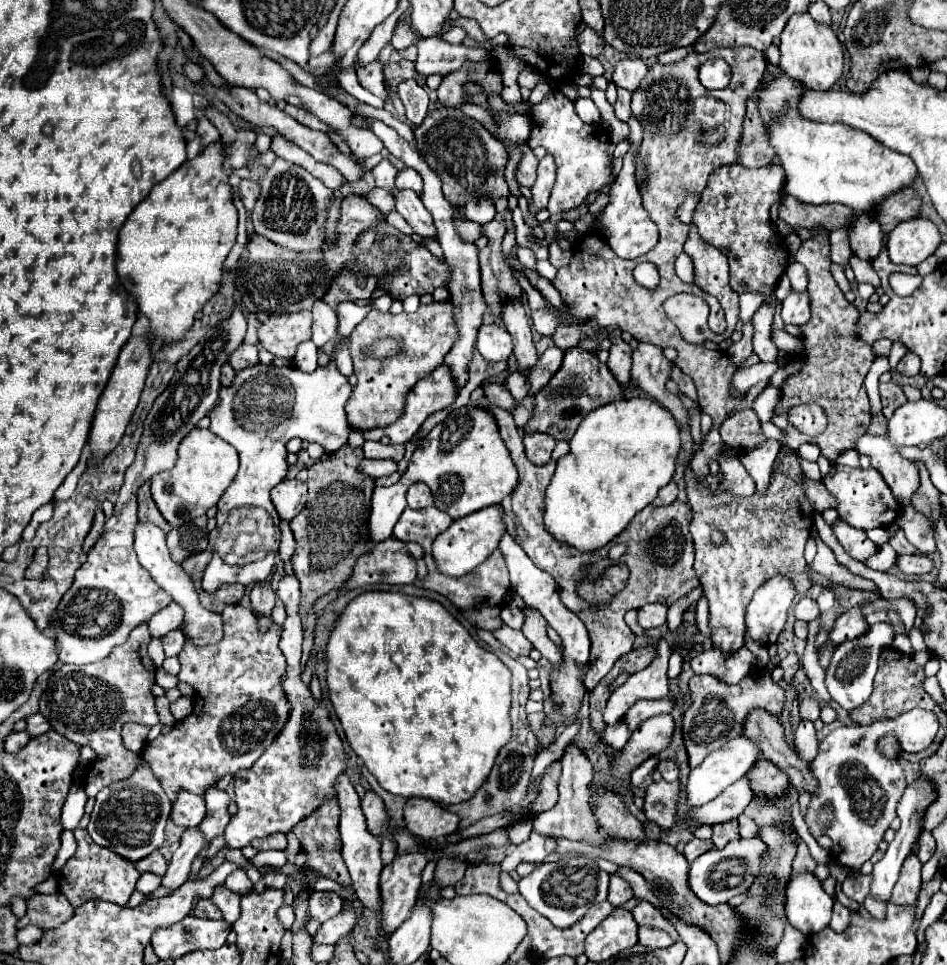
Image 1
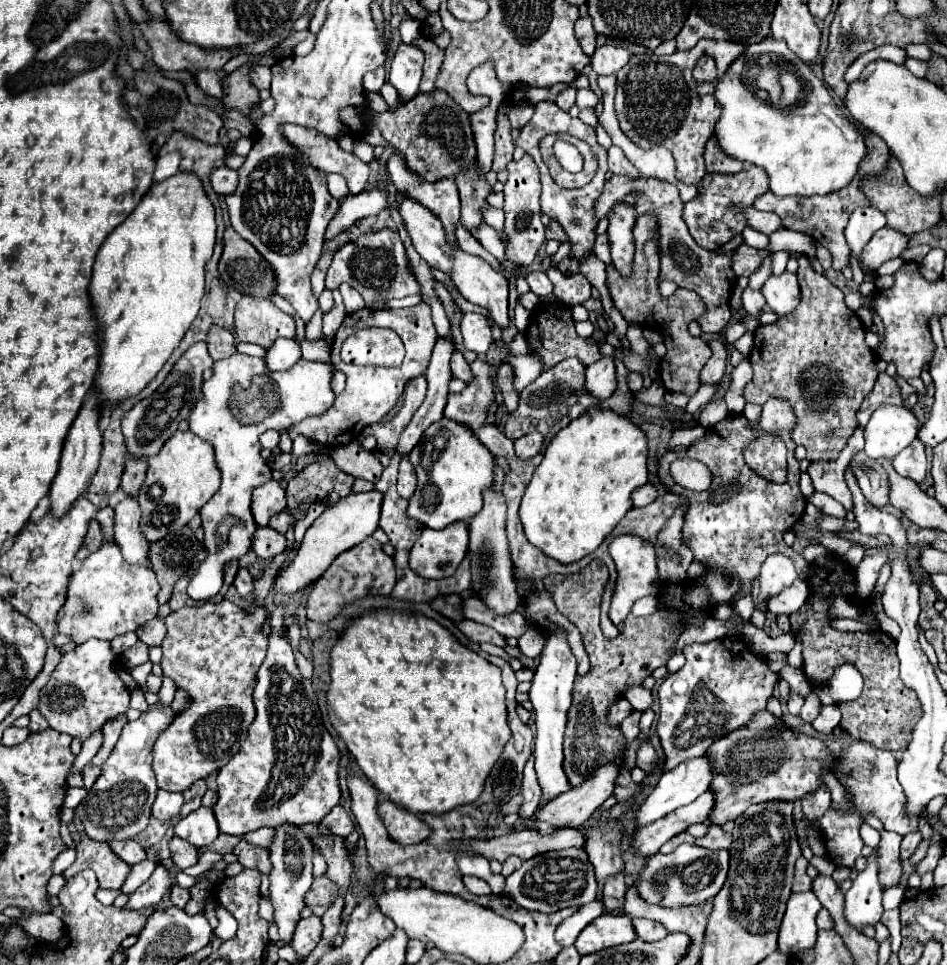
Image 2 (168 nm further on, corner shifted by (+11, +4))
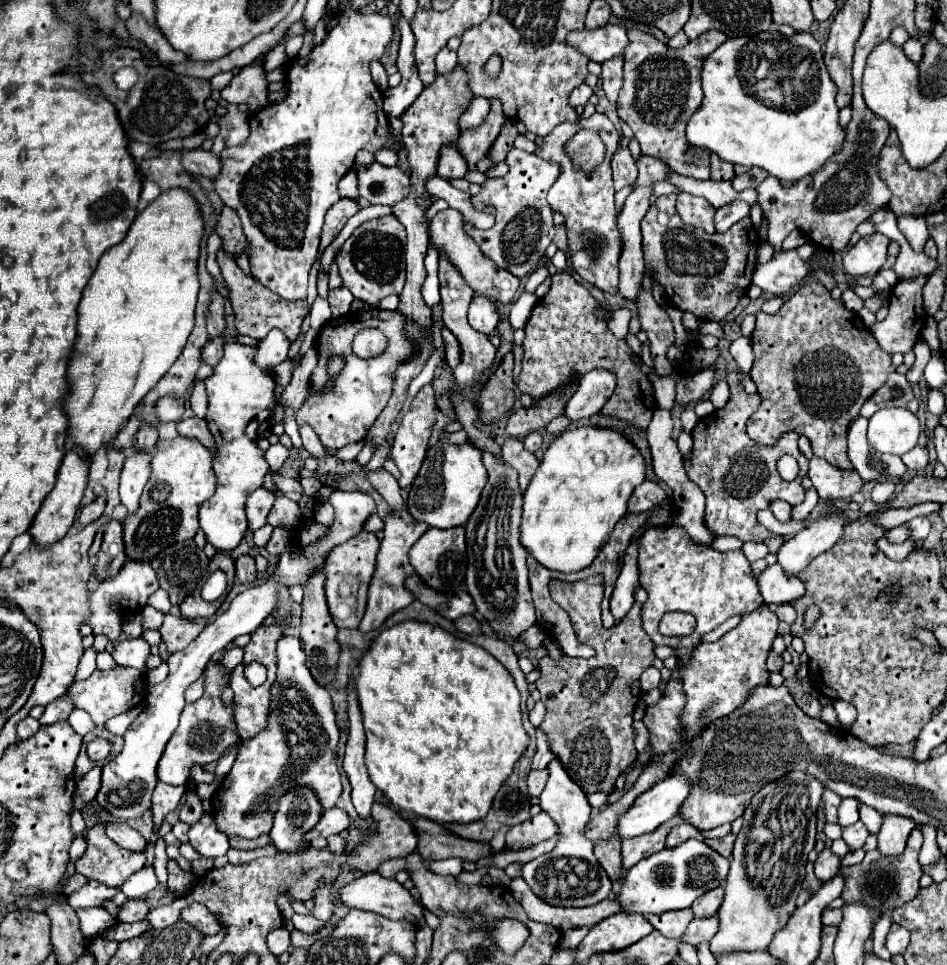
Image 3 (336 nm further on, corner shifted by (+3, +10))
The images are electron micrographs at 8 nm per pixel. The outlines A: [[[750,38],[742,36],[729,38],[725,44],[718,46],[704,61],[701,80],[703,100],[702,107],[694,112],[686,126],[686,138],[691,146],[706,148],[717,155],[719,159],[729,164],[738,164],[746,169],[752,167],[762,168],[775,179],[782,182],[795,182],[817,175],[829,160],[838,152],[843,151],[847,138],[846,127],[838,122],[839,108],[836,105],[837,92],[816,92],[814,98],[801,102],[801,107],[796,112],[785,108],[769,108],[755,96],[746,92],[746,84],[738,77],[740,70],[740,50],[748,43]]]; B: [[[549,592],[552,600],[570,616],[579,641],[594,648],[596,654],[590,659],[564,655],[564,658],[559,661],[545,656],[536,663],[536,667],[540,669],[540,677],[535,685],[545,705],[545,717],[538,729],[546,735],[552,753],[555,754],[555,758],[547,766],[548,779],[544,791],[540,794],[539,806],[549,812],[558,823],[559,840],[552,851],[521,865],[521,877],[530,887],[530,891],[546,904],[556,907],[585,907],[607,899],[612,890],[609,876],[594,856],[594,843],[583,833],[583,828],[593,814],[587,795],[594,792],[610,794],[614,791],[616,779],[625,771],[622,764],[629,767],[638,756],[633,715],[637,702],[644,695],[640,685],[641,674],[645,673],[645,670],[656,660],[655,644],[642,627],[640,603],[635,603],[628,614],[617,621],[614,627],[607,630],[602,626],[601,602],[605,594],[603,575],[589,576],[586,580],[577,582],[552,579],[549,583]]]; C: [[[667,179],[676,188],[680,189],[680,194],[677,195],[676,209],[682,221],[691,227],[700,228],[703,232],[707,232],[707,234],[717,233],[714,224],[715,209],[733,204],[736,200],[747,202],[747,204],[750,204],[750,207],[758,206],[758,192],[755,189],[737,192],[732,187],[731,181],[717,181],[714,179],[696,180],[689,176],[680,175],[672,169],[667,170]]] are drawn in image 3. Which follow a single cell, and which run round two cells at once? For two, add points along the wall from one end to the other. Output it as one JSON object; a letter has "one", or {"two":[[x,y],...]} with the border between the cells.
{"A":"one","B":{"two":[[555,757],[561,762],[566,774],[586,795]]},"C":{"two":[[680,191],[703,197],[714,209]]}}

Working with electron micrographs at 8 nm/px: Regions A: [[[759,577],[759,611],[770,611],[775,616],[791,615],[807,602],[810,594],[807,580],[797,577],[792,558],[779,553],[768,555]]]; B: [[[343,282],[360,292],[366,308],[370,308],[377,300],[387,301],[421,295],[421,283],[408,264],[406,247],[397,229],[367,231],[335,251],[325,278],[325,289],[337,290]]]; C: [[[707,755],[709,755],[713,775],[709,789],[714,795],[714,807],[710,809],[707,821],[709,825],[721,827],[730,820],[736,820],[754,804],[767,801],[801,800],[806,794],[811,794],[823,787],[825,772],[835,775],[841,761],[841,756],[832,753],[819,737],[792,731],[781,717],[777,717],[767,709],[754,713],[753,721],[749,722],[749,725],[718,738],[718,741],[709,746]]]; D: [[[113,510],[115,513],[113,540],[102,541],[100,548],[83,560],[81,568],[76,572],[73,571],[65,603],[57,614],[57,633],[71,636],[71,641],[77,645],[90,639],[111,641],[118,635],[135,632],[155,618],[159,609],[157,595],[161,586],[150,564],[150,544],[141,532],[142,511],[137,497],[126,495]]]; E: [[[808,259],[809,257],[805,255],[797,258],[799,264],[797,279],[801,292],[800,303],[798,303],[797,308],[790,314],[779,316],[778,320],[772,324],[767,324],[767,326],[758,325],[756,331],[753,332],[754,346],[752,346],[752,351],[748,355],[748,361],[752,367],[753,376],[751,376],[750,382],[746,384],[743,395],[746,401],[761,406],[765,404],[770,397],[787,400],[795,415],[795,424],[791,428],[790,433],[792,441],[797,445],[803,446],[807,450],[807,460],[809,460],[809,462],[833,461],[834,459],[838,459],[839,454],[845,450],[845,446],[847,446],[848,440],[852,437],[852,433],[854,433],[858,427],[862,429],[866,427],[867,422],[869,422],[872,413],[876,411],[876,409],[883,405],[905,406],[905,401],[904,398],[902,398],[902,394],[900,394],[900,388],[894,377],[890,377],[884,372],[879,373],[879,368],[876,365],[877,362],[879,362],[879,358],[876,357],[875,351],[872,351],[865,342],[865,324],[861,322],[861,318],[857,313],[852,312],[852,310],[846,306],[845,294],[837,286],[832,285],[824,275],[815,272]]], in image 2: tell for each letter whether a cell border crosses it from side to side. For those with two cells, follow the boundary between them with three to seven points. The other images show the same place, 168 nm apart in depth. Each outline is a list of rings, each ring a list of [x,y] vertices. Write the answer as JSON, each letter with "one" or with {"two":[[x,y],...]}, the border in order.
{"A":{"two":[[797,577],[779,593],[765,600],[768,611]]},"B":"one","C":"one","D":{"two":[[113,540],[119,547],[122,556],[129,563],[150,567]]},"E":{"two":[[879,373],[873,387],[856,409],[855,417],[859,426]]}}

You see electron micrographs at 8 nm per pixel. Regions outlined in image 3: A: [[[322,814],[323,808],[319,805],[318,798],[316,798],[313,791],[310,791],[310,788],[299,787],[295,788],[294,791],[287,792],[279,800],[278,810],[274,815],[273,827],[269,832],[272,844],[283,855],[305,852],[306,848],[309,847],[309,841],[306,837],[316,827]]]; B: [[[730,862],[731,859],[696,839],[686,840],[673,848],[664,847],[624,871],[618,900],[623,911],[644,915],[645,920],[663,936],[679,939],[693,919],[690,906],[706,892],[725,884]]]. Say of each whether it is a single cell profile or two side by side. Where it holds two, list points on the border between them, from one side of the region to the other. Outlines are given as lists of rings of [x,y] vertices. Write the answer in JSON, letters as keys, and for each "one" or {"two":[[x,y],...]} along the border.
{"A":"one","B":{"two":[[689,909],[682,908],[662,911],[660,913],[646,913],[644,915]]}}

